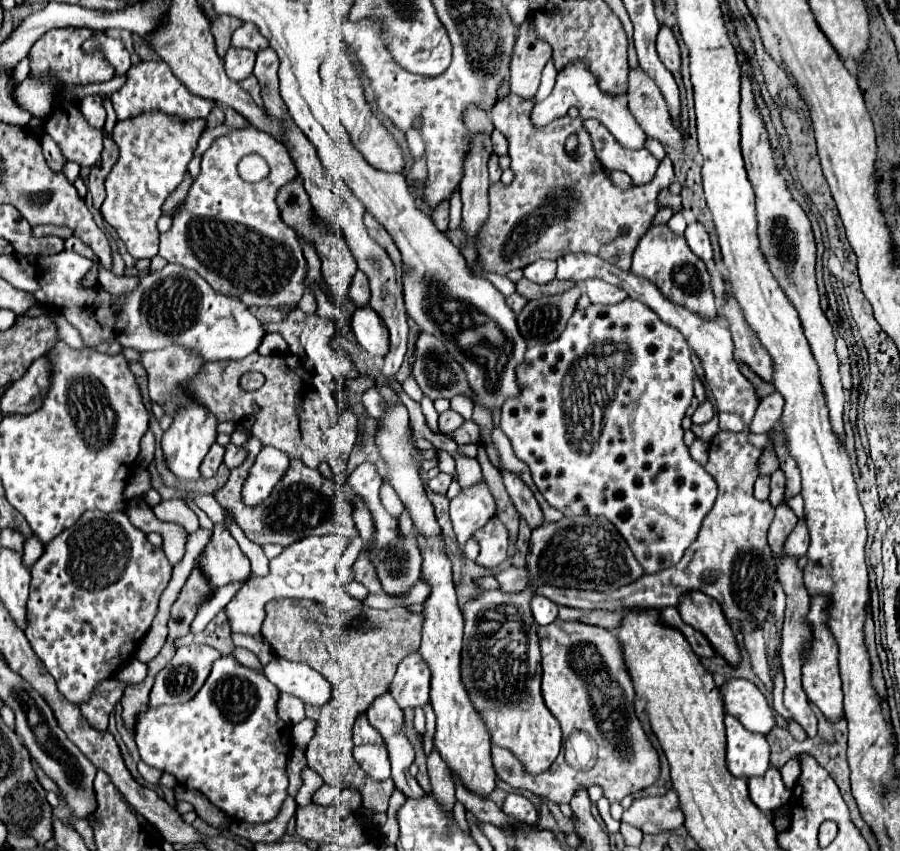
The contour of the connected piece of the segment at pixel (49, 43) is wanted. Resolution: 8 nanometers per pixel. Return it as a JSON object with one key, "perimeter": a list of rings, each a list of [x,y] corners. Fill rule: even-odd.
{"perimeter":[[[63,27],[63,29],[53,29],[47,31],[33,47],[31,47],[31,71],[33,73],[43,73],[43,71],[53,71],[57,79],[61,81],[61,87],[69,85],[81,85],[81,83],[101,83],[106,82],[115,75],[115,69],[111,63],[105,61],[101,53],[89,53],[85,55],[81,51],[83,37],[89,37],[93,31],[85,27]]]}

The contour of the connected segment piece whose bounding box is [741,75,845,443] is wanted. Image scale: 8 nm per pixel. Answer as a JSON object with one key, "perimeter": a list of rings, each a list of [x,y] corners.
{"perimeter":[[[743,75],[741,79],[741,153],[745,159],[745,169],[749,175],[749,181],[753,185],[753,191],[757,195],[757,235],[761,243],[761,253],[765,255],[769,263],[769,271],[777,279],[779,287],[783,293],[789,297],[793,307],[799,313],[805,337],[809,341],[811,353],[819,365],[819,377],[821,377],[821,387],[823,395],[829,407],[829,419],[833,433],[841,443],[845,443],[845,429],[843,429],[843,387],[841,387],[841,377],[839,377],[839,361],[835,355],[835,337],[833,337],[833,327],[827,321],[825,313],[819,307],[819,291],[815,283],[815,241],[813,241],[813,231],[811,223],[805,215],[805,211],[799,207],[799,203],[791,197],[785,179],[779,175],[765,125],[761,121],[761,115],[753,103],[753,93],[751,93],[751,79]]]}

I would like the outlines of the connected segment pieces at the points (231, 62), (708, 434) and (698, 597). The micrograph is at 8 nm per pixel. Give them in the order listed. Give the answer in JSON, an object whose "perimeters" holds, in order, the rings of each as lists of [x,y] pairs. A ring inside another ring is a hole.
{"perimeters":[[[[229,49],[225,53],[225,71],[233,81],[243,81],[251,75],[253,63],[255,63],[255,53],[249,49]]],[[[717,413],[713,415],[713,419],[711,419],[709,423],[703,423],[703,425],[691,425],[691,431],[693,431],[699,439],[703,439],[703,441],[713,439],[713,435],[719,431],[719,427],[717,427]]],[[[689,591],[681,595],[677,609],[687,625],[711,639],[713,649],[721,657],[725,657],[731,665],[739,663],[739,647],[735,635],[721,611],[721,605],[713,597],[705,595],[703,591]]]]}

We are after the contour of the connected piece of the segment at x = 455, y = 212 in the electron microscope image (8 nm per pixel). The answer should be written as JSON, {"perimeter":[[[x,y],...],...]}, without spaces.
{"perimeter":[[[455,189],[451,195],[451,219],[449,219],[449,229],[455,229],[461,221],[461,191]]]}

